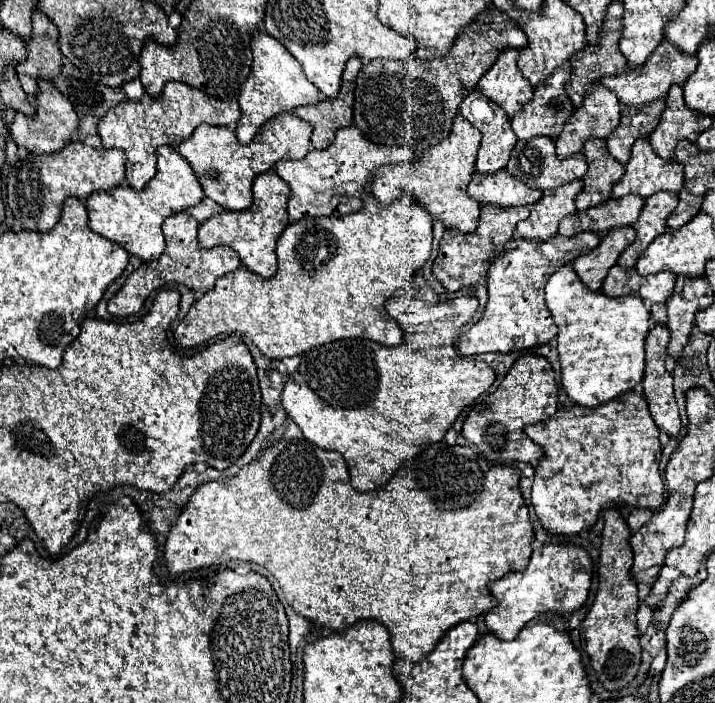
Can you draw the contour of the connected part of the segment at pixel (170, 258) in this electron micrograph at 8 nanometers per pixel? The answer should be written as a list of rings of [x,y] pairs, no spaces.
[[[186,211],[172,215],[164,221],[164,237],[166,237],[166,251],[162,253],[162,257],[156,261],[150,261],[150,263],[142,263],[142,267],[136,269],[126,279],[122,289],[108,301],[108,311],[114,317],[136,315],[152,293],[158,293],[168,285],[184,285],[194,293],[212,291],[216,279],[224,277],[226,273],[236,271],[240,267],[240,259],[230,247],[214,247],[214,249],[198,247],[196,219],[192,215],[188,215]]]

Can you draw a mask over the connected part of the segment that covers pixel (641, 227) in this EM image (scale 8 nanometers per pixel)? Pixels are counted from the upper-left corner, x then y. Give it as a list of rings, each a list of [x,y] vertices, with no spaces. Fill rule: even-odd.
[[[660,191],[644,201],[640,219],[632,225],[636,231],[636,241],[620,255],[618,265],[624,269],[630,269],[636,265],[638,257],[646,251],[646,247],[666,231],[666,219],[668,215],[676,209],[678,195],[676,193],[666,193]]]

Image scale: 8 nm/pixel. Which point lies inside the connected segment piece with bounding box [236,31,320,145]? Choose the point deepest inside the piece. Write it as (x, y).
(276, 84)

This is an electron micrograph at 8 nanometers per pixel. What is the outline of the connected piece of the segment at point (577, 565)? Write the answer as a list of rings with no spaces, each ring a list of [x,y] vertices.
[[[542,545],[540,549],[534,549],[528,567],[522,573],[508,573],[490,583],[488,589],[496,597],[498,607],[486,615],[486,627],[498,639],[512,641],[528,621],[542,613],[576,613],[588,597],[590,579],[592,561],[584,549],[576,545]]]

